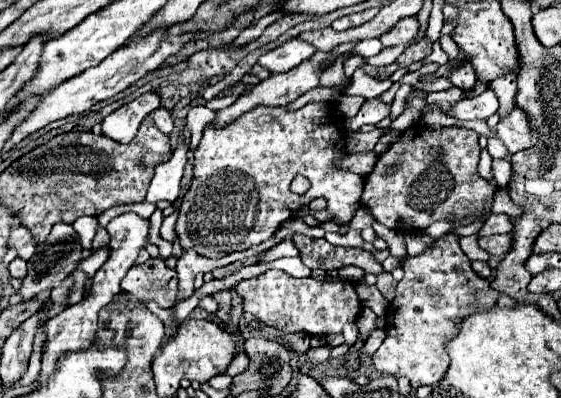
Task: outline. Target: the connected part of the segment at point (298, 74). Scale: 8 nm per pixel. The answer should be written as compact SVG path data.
M317 52L311 60L305 60L303 64L299 64L299 68L293 68L291 72L285 72L285 74L273 74L271 78L259 82L259 84L253 86L249 92L241 94L231 106L227 106L225 110L219 110L217 116L215 116L215 120L213 120L211 124L213 124L215 128L225 128L227 124L231 124L231 120L237 120L241 114L249 112L251 108L257 108L257 106L287 106L287 104L291 104L291 102L297 100L301 94L305 94L307 90L311 90L311 88L315 88L315 86L319 84L319 76L321 76L321 72L323 72L323 70L321 70L321 62L325 62L329 56L331 56L331 52L329 52L329 54Z

